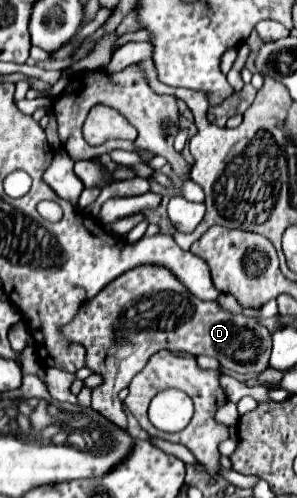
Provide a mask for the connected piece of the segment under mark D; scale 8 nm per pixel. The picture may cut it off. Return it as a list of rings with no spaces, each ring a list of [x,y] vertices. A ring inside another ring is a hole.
[[[138,266],[130,270],[128,274],[116,278],[116,282],[108,284],[96,298],[86,302],[80,308],[80,314],[72,324],[64,328],[64,334],[72,340],[82,344],[86,350],[86,368],[90,368],[94,374],[104,378],[104,384],[92,390],[92,408],[98,410],[104,418],[114,422],[120,428],[126,428],[126,414],[122,408],[122,402],[118,398],[118,392],[130,384],[134,374],[138,374],[148,358],[156,350],[176,350],[176,352],[188,352],[188,354],[204,354],[212,356],[220,362],[222,368],[234,370],[238,374],[260,374],[268,368],[268,358],[272,350],[272,334],[268,328],[258,324],[252,318],[230,314],[222,310],[216,302],[204,302],[196,298],[194,294],[188,294],[188,290],[182,286],[182,282],[162,266]]]

